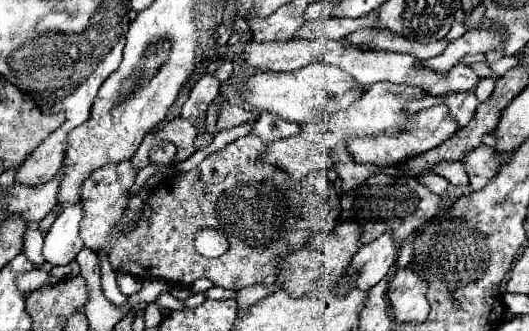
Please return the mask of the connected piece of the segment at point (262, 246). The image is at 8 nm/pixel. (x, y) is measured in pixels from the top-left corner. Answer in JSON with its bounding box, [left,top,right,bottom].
[80,134,340,290]

